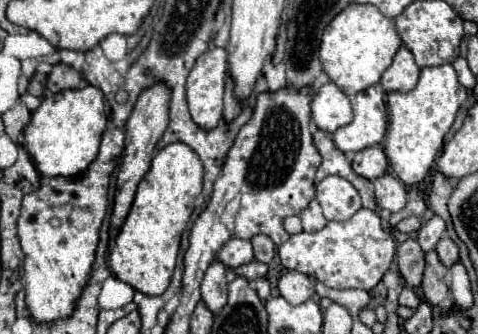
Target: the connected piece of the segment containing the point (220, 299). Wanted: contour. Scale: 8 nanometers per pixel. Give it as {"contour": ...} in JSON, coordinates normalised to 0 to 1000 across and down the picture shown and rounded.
{"contour":[[[446,781],[441,799],[429,811],[429,829],[421,847],[421,895],[441,937],[458,937],[475,907],[471,811],[475,799],[462,793],[462,781]]]}

